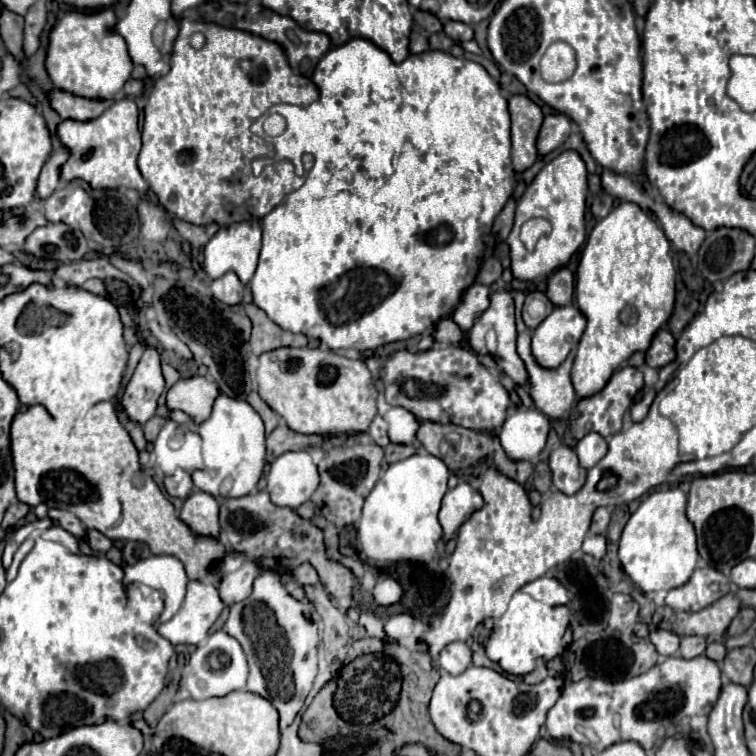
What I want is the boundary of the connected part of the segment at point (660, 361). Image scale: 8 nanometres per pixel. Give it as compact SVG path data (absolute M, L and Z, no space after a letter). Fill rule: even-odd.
M660 329L654 337L652 343L646 351L646 365L660 369L664 365L668 365L670 361L674 361L676 353L674 353L674 337L668 329Z

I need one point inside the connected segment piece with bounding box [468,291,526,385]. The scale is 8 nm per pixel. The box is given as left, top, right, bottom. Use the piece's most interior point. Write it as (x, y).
(499, 317)

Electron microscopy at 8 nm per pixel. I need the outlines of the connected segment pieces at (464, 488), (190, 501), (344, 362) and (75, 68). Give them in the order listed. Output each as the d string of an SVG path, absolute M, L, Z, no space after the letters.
M456 485L444 495L442 509L440 509L440 523L446 535L456 535L458 527L464 523L470 511L480 507L482 499L472 485Z
M192 491L188 495L180 511L180 519L198 535L220 535L218 503L212 495L204 495L204 491Z
M280 347L276 351L266 351L260 355L260 365L256 369L258 395L280 415L286 425L298 433L318 433L318 435L342 435L348 431L366 431L376 415L376 389L372 385L372 375L362 361L352 361L332 351L310 349L310 347Z
M112 7L100 11L68 11L50 29L46 49L46 71L54 87L82 97L116 97L132 71L132 61L126 43L120 35L112 33L116 15Z

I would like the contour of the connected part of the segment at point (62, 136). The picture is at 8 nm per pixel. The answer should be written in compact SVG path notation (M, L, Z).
M118 99L100 117L90 121L62 119L56 127L56 135L60 145L70 151L70 157L60 167L60 181L84 179L90 187L130 187L142 195L148 191L148 183L142 179L136 165L142 143L138 133L138 107L134 99Z

